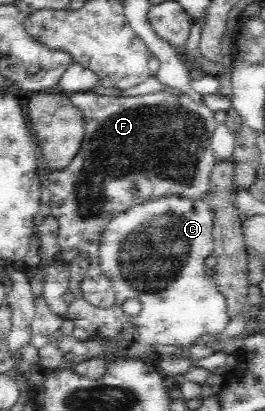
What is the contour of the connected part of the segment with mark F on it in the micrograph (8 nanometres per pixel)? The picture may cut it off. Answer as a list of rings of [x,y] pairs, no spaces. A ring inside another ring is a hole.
[[[107,91],[67,94],[83,113],[85,136],[78,155],[68,167],[53,170],[48,178],[52,200],[48,204],[52,217],[58,221],[59,251],[88,254],[89,268],[80,283],[84,299],[98,308],[114,305],[114,291],[99,264],[99,245],[102,232],[117,215],[136,205],[158,201],[164,197],[179,197],[192,201],[203,200],[209,191],[210,176],[215,166],[211,141],[216,131],[215,111],[205,103],[196,104],[188,94],[158,92],[136,96],[117,96]]]

